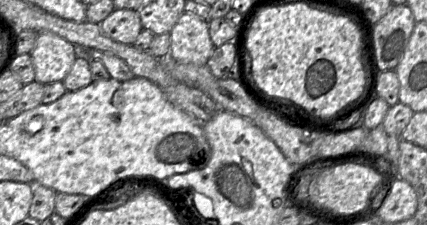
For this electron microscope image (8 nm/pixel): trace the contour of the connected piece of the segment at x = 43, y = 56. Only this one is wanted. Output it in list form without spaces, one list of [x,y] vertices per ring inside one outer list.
[[[42,31],[38,32],[30,55],[35,81],[49,84],[64,80],[79,56],[79,49],[53,32]]]

